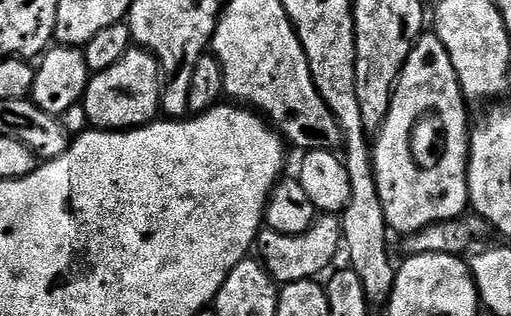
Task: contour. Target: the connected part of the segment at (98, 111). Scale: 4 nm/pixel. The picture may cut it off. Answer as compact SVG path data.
M132 46L117 65L109 65L109 69L94 72L88 78L82 101L88 124L101 131L130 131L132 127L156 122L161 111L160 86L158 59L142 47Z

